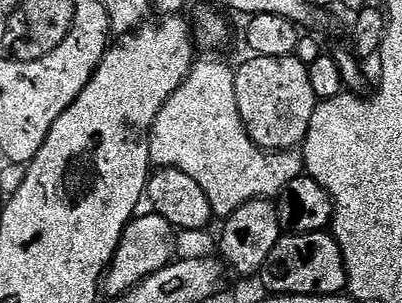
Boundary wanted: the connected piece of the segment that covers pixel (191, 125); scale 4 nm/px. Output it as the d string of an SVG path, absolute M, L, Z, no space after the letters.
M196 59L191 65L191 72L185 79L183 84L177 86L177 90L165 102L165 106L161 106L161 110L155 115L155 121L151 126L151 135L149 137L149 145L151 152L152 165L159 168L176 168L185 174L189 174L189 178L193 178L193 182L197 182L197 186L201 186L201 190L205 190L205 198L209 198L211 203L211 211L216 217L226 218L233 214L233 210L240 208L245 202L250 200L265 200L268 198L278 197L281 191L289 182L293 182L293 178L304 175L303 157L298 151L288 150L285 152L269 152L266 148L259 148L251 141L251 136L243 126L243 120L239 117L239 111L235 105L235 72L227 69L225 65L218 64L215 60Z

